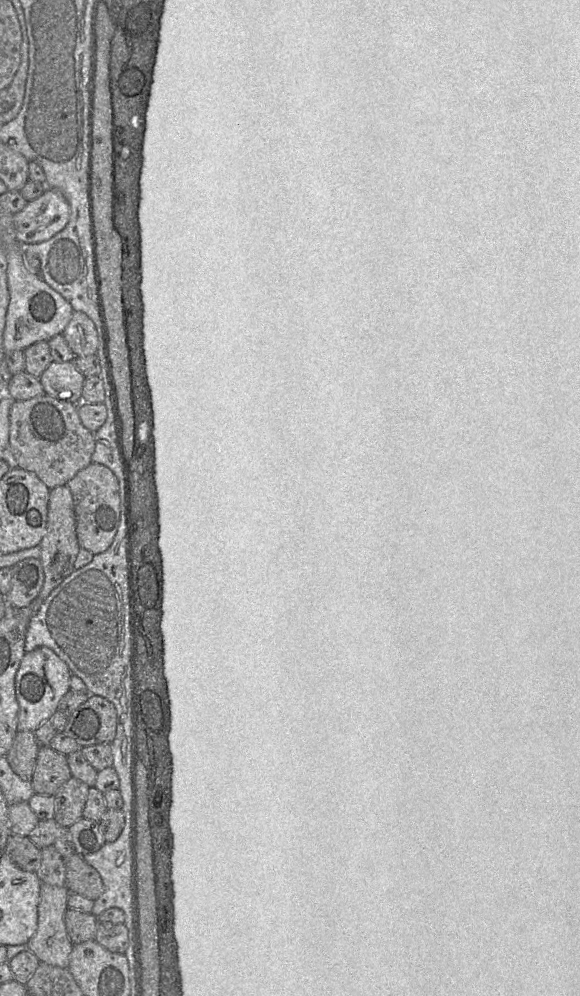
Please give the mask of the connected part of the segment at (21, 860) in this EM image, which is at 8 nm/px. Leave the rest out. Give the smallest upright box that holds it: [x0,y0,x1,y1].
[3,834,41,872]

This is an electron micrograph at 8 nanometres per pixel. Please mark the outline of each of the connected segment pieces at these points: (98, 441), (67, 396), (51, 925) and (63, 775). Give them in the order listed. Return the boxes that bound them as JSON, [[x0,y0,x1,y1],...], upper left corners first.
[[91,403,125,502],[39,362,85,404],[27,884,73,968],[31,745,71,796]]

